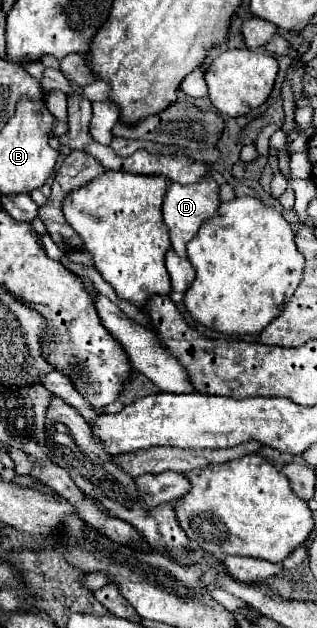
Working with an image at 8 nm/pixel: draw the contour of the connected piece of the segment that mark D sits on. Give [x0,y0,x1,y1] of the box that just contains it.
[162,175,220,257]

